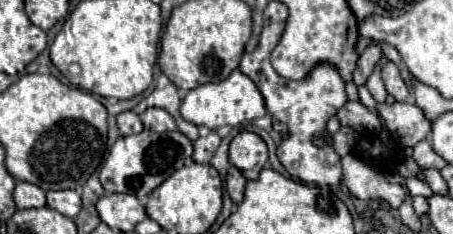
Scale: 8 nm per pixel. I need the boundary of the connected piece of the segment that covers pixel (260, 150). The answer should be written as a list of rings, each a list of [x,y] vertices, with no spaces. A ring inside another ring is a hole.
[[[242,130],[230,142],[230,162],[244,174],[246,180],[256,180],[268,162],[266,142],[258,134]]]

